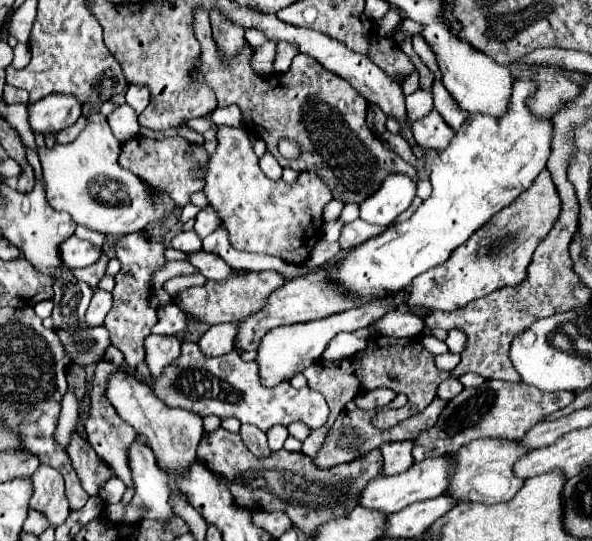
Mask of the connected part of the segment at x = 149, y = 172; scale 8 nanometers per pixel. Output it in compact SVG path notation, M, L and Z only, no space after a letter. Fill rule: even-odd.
M135 136L133 140L125 142L121 146L121 156L119 156L119 164L133 172L137 178L141 178L151 194L155 198L161 198L161 196L169 196L177 206L185 206L189 204L191 196L199 190L203 190L203 180L197 180L191 176L191 168L195 164L207 164L209 162L209 154L205 152L203 146L195 146L195 152L191 152L191 156L185 156L189 144L175 136L175 138L163 138L163 140L149 140L149 138L141 138L141 136Z

